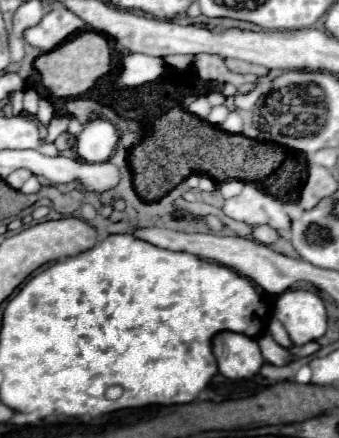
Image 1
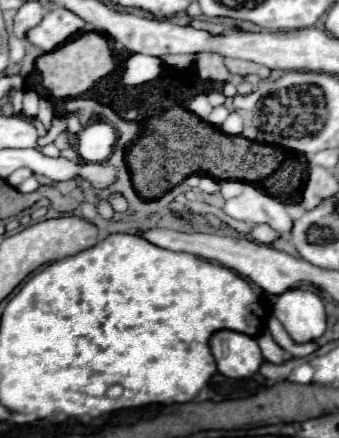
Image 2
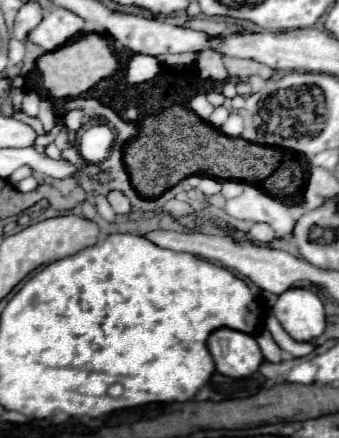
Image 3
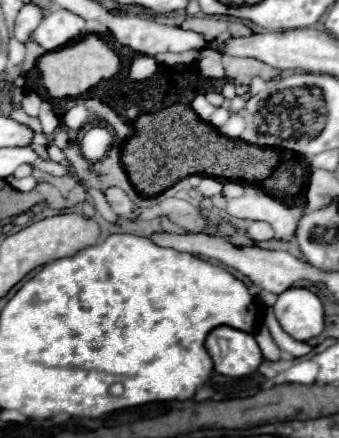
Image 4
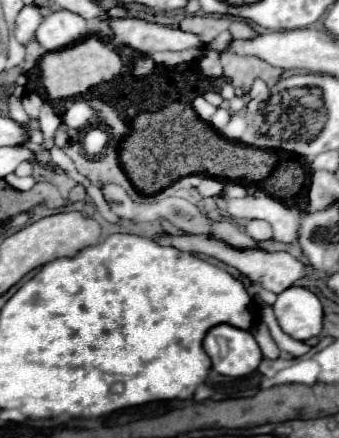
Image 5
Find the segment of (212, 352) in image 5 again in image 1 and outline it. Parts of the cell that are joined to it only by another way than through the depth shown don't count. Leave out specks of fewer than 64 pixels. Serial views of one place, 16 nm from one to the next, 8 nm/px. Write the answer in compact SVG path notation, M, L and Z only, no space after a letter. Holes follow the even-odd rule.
M218 332L212 338L212 352L218 362L218 372L232 380L252 378L264 364L258 342L238 332Z

